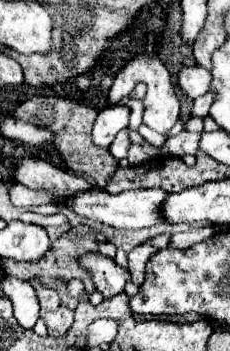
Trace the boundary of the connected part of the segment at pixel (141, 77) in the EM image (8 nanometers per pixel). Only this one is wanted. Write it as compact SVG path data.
M138 55L134 57L114 79L112 87L110 87L110 93L108 93L108 105L118 105L124 97L130 97L134 87L138 83L146 83L146 95L142 99L144 103L144 125L148 125L150 129L158 131L158 133L168 133L176 121L178 121L178 111L180 111L180 103L178 103L178 97L174 93L174 85L172 85L172 77L168 73L168 69L160 63L158 57L152 57L152 55Z

